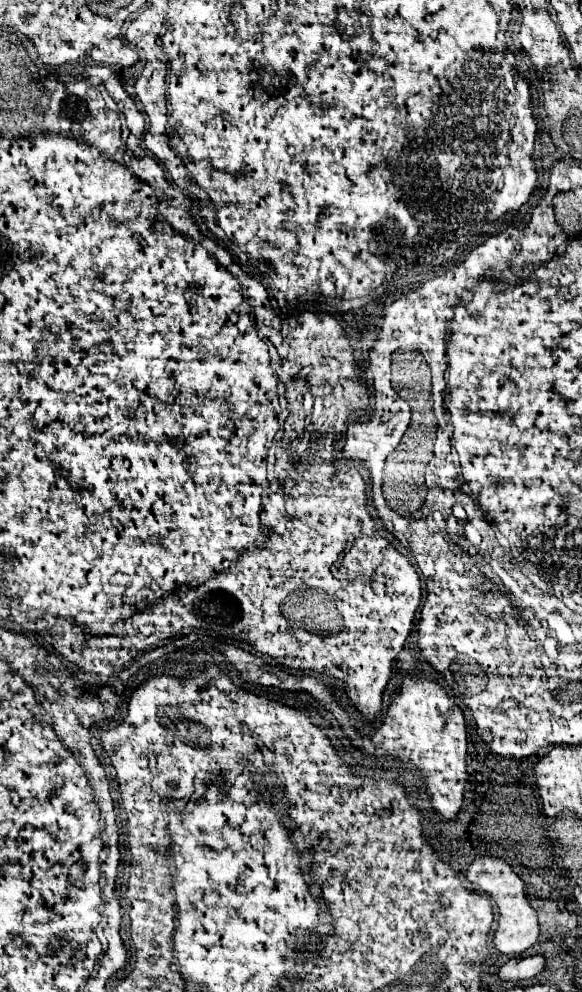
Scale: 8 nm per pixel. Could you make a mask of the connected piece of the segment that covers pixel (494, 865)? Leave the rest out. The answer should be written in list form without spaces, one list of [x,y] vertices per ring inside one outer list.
[[[483,856],[477,858],[465,872],[467,880],[473,884],[473,888],[481,894],[487,894],[489,898],[493,898],[497,910],[499,910],[499,920],[497,920],[497,930],[493,936],[493,944],[501,954],[509,954],[509,956],[519,956],[523,954],[527,948],[531,948],[537,938],[539,938],[539,924],[537,924],[537,914],[535,910],[529,906],[529,900],[523,892],[523,880],[511,870],[511,866],[505,860],[493,858],[493,856]]]

